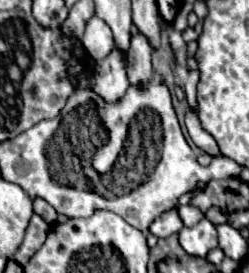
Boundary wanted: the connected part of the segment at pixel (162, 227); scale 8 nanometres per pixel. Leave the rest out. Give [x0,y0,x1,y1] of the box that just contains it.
[150,210,182,238]

